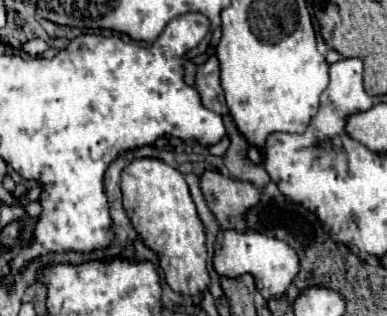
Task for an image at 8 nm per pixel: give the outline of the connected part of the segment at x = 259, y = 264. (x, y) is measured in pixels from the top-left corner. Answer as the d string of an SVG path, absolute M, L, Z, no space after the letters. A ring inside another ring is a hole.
M235 228L219 230L213 254L213 268L221 278L241 278L243 274L251 274L255 278L255 290L265 300L277 300L293 282L297 272L301 270L299 254L283 240L265 236L255 230L237 232Z

